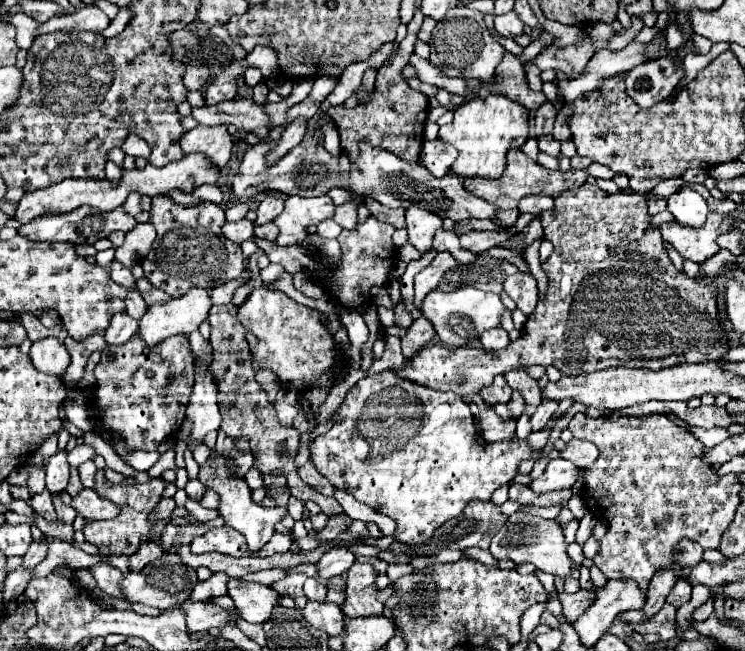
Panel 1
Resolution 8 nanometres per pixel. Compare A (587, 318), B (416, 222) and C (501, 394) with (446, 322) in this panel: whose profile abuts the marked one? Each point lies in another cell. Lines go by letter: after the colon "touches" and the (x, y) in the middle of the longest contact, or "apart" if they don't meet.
A: touches (454, 347)
B: apart
C: apart

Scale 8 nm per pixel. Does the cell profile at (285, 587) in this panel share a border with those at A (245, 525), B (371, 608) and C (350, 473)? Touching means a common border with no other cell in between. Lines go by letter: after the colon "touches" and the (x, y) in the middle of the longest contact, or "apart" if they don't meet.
A: apart
B: apart
C: apart

